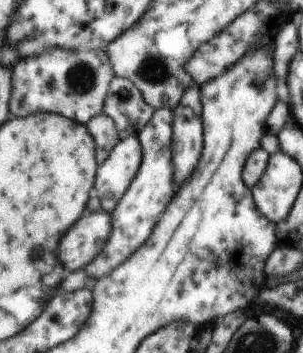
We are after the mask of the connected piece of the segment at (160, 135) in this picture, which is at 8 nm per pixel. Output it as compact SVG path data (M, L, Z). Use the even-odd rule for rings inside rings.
M171 108L154 110L149 123L139 132L138 138L142 145L141 167L133 178L129 189L111 213L112 232L110 238L97 257L85 267L94 283L99 278L109 275L119 264L127 261L138 247L149 239L159 216L166 210L167 204L178 190L174 180L171 149L173 118Z

